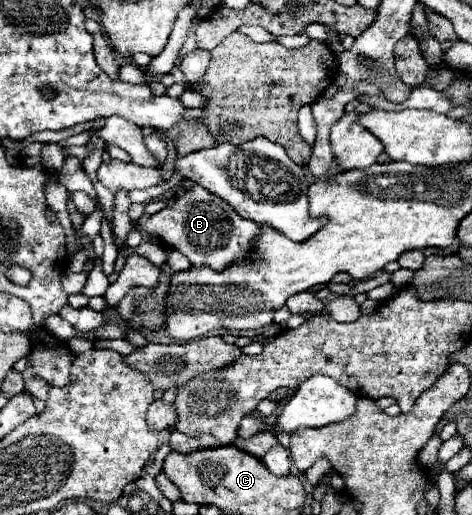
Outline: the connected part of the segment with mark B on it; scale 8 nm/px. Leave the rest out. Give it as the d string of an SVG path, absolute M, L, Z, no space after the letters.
M198 184L186 190L180 198L174 200L174 204L166 206L164 210L156 214L142 214L138 224L148 236L158 238L166 248L174 248L184 254L192 262L192 266L206 266L218 272L222 272L232 262L250 258L260 234L258 224L240 218L234 208L230 208L230 204L206 192Z

